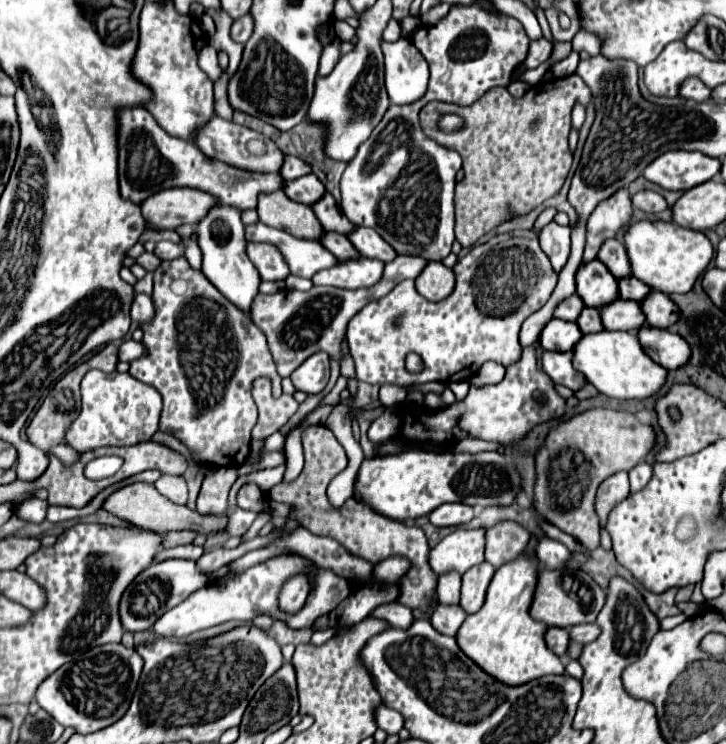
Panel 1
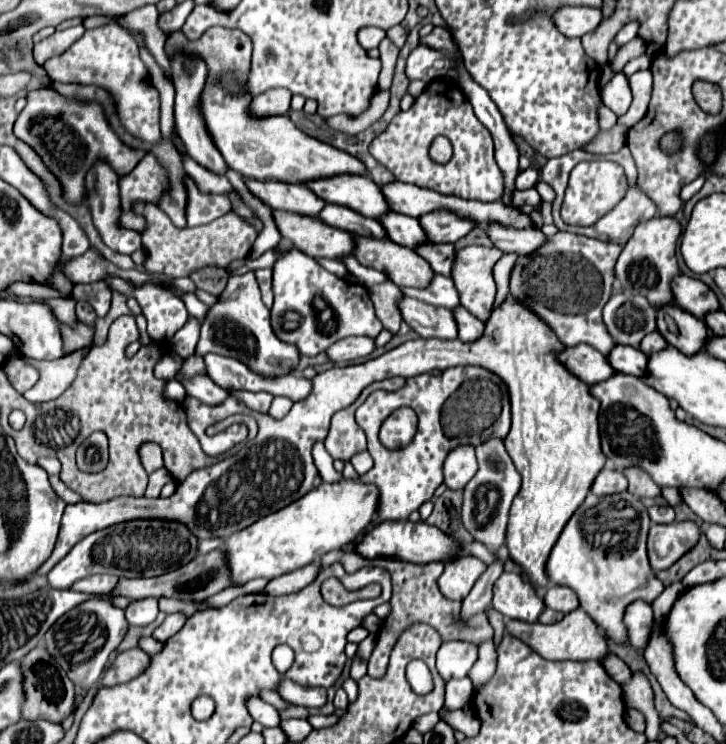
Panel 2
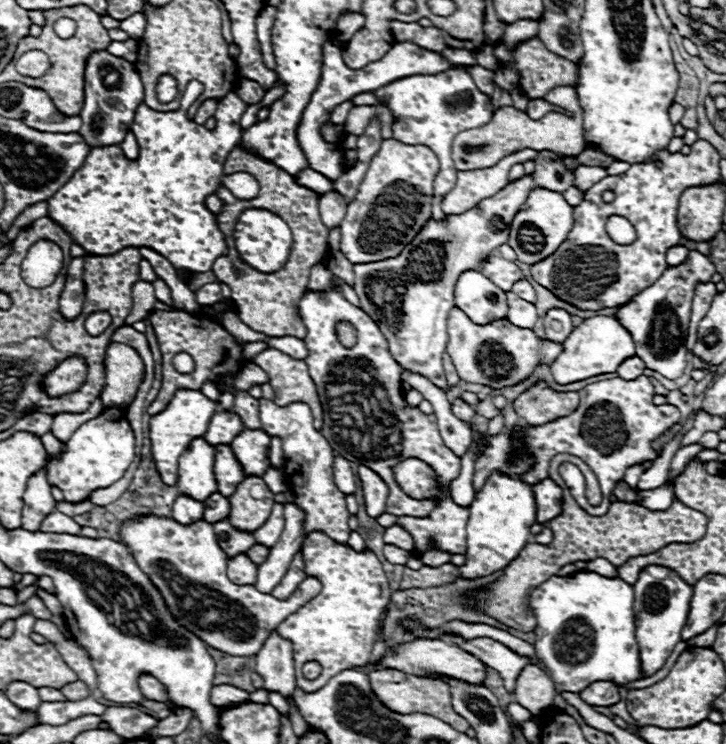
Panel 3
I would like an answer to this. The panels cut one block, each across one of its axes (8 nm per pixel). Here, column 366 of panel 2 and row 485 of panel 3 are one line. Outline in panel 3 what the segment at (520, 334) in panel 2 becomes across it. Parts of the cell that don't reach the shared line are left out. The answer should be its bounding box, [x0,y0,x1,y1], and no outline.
[358,466,388,516]

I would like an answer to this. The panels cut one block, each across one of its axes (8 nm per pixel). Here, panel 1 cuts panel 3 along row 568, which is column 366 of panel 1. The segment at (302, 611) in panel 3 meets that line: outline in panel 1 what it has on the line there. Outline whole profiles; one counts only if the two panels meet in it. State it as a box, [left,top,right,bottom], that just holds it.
[346,230,558,386]

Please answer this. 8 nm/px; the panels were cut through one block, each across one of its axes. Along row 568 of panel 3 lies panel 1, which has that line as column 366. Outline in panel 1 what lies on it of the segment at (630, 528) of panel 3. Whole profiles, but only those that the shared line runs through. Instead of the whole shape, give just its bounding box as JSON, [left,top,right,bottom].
[266,426,436,610]

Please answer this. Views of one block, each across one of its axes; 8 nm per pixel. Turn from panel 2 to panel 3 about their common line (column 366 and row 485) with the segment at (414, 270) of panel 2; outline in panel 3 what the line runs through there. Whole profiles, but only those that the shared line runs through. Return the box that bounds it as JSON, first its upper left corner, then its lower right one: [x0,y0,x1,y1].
[228,476,274,532]

